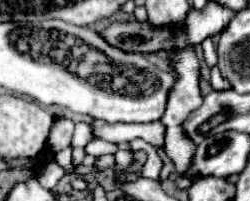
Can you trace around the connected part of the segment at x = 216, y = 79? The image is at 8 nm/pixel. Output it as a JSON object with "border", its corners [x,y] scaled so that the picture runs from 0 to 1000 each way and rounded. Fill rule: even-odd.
{"border":[[[852,333],[840,343],[840,413],[852,443],[892,448],[916,443],[920,413],[896,398],[872,333]]]}

